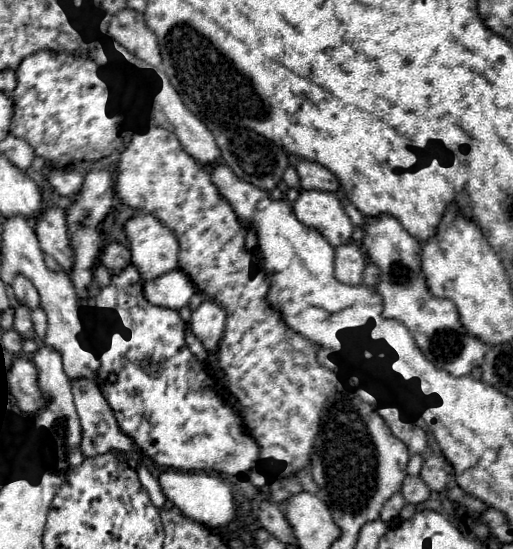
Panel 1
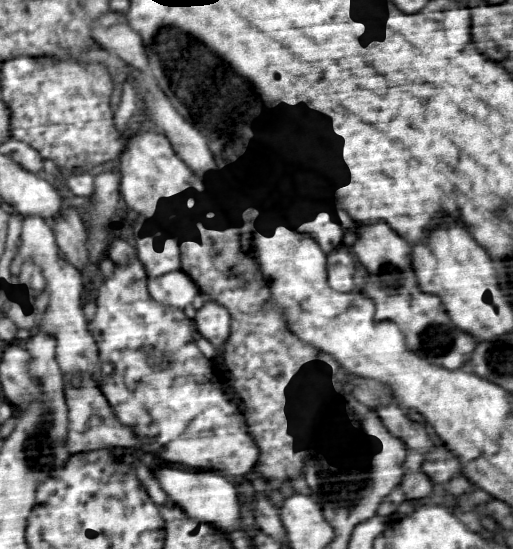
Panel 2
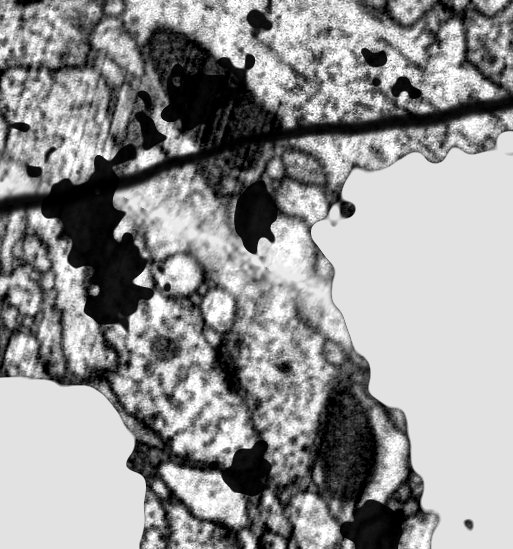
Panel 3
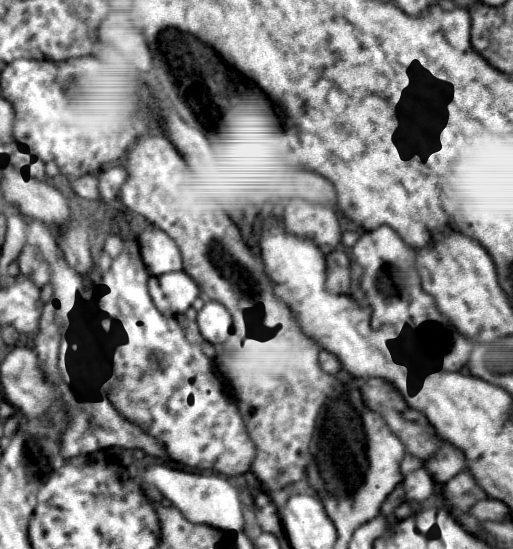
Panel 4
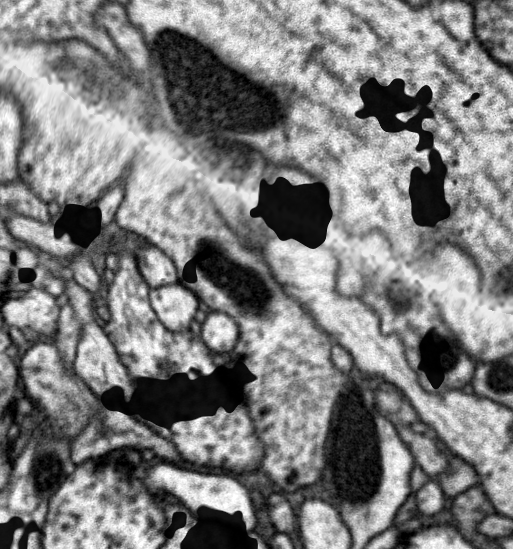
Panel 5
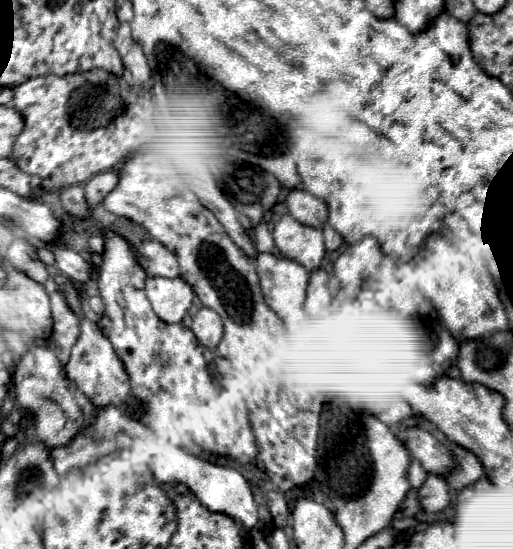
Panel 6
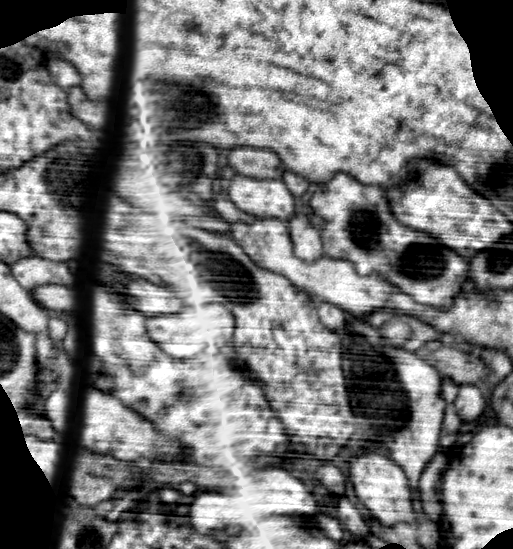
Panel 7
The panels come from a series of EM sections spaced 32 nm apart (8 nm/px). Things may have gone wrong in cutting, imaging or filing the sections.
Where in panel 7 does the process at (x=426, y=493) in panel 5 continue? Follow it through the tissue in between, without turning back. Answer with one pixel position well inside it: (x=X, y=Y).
(x=470, y=405)

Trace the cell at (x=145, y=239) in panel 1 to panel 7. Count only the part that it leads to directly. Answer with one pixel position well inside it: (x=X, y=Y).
(x=152, y=299)

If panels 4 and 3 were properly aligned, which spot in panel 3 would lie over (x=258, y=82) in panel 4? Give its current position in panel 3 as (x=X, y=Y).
(x=253, y=90)

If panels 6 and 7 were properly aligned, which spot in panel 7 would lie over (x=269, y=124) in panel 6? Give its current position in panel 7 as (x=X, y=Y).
(x=186, y=94)

